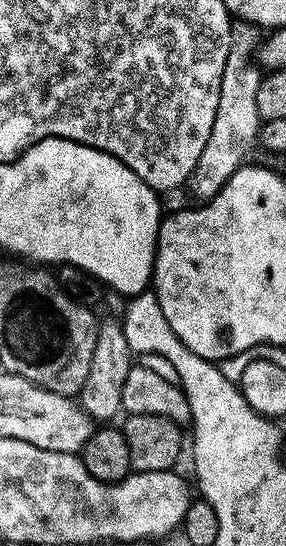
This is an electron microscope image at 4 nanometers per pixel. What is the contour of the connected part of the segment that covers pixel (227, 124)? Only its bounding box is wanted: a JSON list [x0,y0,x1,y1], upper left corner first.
[190,24,262,200]

